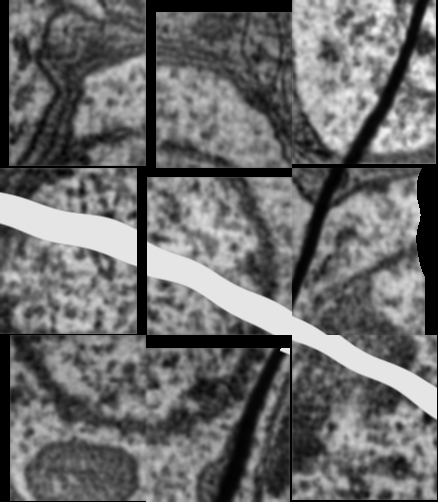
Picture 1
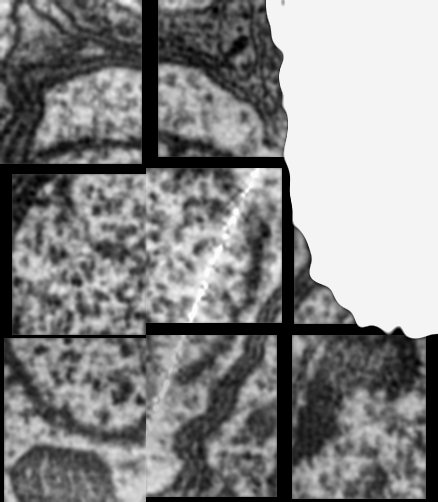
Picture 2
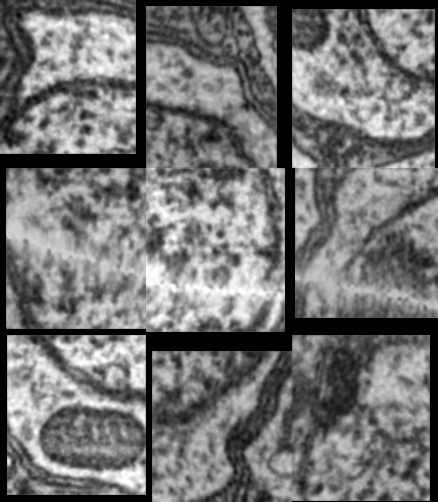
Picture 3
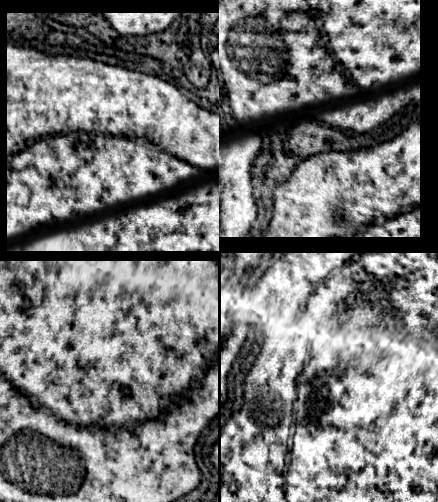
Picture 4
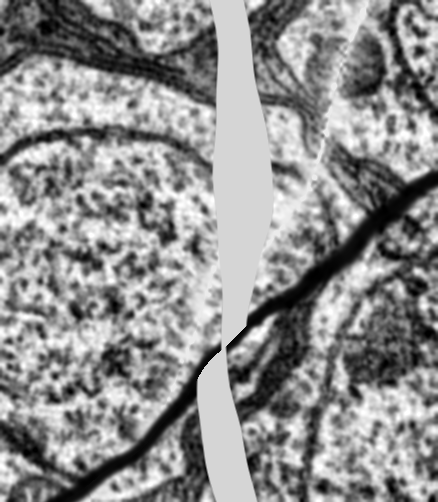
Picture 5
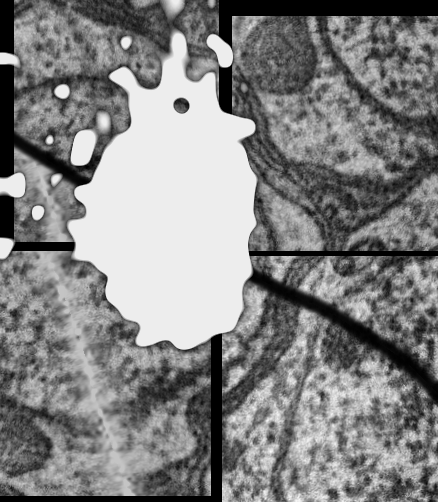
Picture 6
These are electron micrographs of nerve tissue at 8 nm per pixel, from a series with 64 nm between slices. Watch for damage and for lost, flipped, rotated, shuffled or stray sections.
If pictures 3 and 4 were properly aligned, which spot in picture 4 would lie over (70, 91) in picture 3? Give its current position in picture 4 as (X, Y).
(51, 150)

